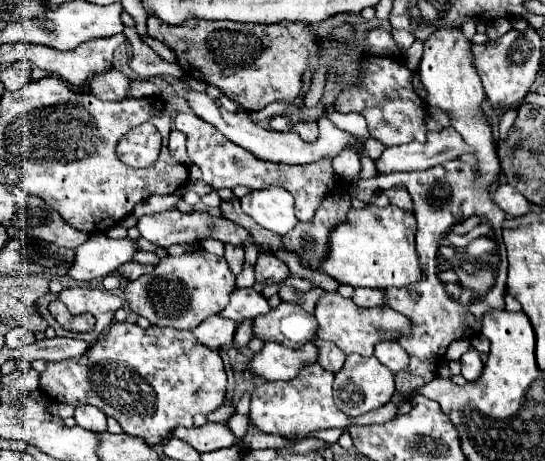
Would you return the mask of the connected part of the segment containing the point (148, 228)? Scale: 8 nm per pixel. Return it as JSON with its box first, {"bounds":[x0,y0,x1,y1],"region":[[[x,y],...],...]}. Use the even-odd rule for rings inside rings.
{"bounds":[138,210,256,248],"region":[[[170,210],[170,212],[152,214],[152,216],[142,216],[138,220],[138,230],[140,230],[142,238],[150,240],[152,244],[156,244],[160,248],[168,248],[172,244],[196,244],[196,242],[202,242],[206,238],[214,238],[214,240],[220,240],[222,244],[230,244],[230,246],[236,246],[236,248],[244,248],[246,242],[256,244],[248,230],[226,220],[224,216],[212,216],[208,212],[184,214],[184,212],[178,212],[178,210]]]}

